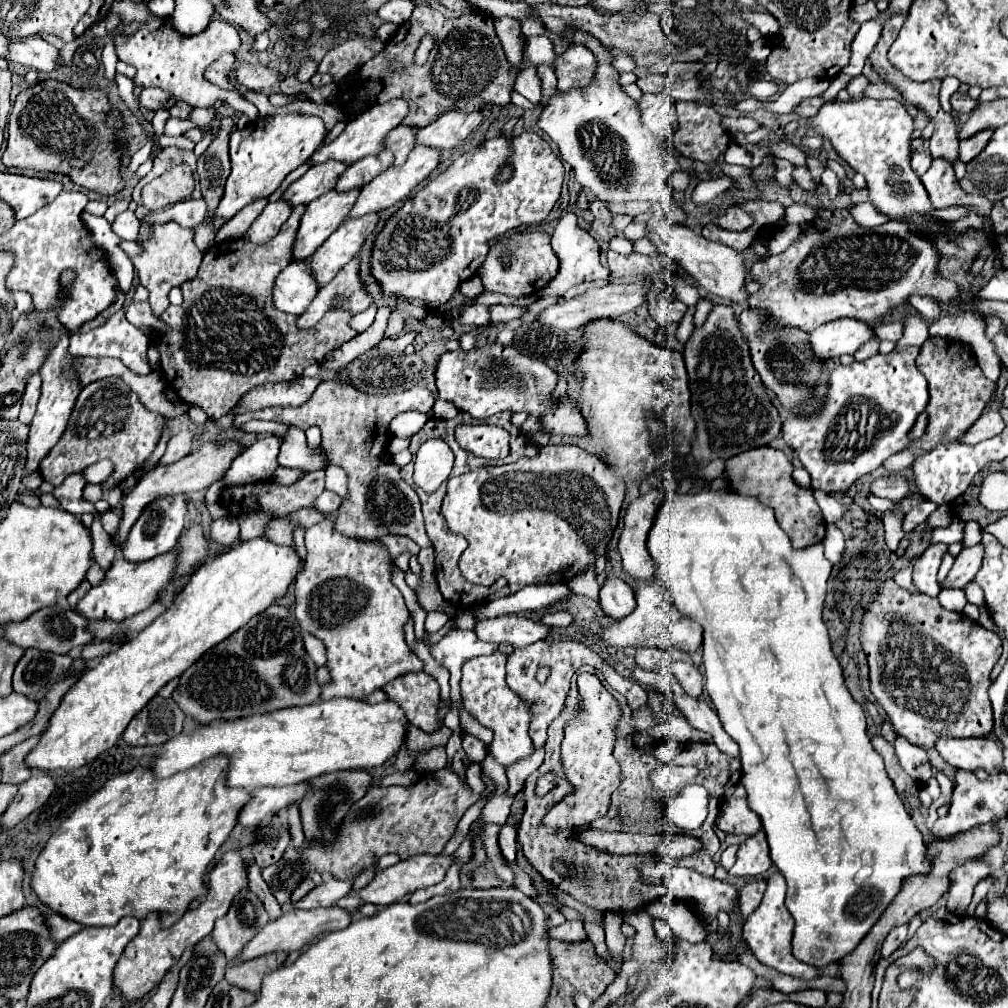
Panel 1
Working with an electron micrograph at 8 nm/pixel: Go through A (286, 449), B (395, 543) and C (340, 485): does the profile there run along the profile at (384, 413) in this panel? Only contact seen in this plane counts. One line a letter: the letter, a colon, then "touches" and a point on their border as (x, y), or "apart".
A: touches (323, 455)
B: touches (399, 535)
C: touches (347, 478)

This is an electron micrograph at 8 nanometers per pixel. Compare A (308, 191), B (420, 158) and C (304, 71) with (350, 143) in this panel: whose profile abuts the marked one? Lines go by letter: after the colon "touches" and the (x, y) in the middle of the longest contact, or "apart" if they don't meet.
A: touches (332, 160)
B: apart
C: apart

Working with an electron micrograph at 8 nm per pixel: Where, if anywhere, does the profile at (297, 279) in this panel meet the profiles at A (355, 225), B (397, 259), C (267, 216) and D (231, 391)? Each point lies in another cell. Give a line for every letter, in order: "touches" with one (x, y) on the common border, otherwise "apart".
A: touches (312, 275)
B: apart
C: apart
D: touches (271, 294)

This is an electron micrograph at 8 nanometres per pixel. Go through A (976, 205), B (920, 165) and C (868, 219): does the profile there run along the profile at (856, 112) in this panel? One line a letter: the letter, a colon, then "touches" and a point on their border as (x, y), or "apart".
A: touches (926, 192)
B: touches (911, 165)
C: touches (880, 211)

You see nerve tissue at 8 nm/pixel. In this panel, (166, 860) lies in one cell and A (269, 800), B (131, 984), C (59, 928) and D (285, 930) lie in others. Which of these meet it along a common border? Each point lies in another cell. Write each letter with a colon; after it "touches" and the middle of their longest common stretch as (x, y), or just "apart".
A: touches (243, 806)
B: touches (160, 919)
C: touches (67, 918)
D: apart

